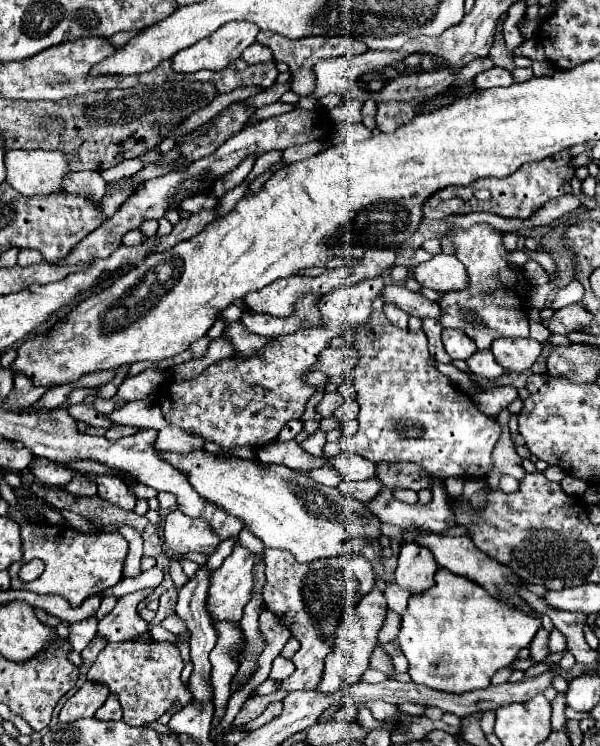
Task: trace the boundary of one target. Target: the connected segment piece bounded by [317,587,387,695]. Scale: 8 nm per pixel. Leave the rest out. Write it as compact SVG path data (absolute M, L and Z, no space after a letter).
M377 587L369 595L365 595L365 599L361 599L361 603L357 603L355 609L343 615L341 627L337 629L335 649L325 657L323 677L321 677L321 683L317 685L319 693L335 695L337 691L343 691L347 685L359 683L361 675L369 667L369 657L377 645L377 631L381 629L385 615L387 615L387 601Z

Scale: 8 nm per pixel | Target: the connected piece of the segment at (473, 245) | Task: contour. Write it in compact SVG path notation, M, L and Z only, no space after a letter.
M475 223L469 229L451 229L455 257L465 265L469 285L461 291L447 291L437 305L441 307L439 323L443 327L461 329L477 343L477 349L489 349L499 337L529 337L527 293L531 283L523 265L509 261L509 251L503 245L503 231L489 223Z

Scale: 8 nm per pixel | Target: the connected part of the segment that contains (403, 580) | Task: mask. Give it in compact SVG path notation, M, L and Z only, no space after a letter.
M403 543L391 585L407 589L413 595L423 593L433 587L433 575L437 569L439 565L429 549L417 543Z

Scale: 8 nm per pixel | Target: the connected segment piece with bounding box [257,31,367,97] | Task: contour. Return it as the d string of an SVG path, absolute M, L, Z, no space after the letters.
M259 31L257 35L257 43L269 47L275 55L275 61L285 61L291 67L292 85L291 89L305 97L309 95L315 88L315 76L313 75L313 65L319 59L327 59L327 57L341 57L341 55L359 55L365 53L367 47L365 43L345 37L345 35L335 35L335 37L303 37L303 39L289 39L283 35L275 35L273 31Z

